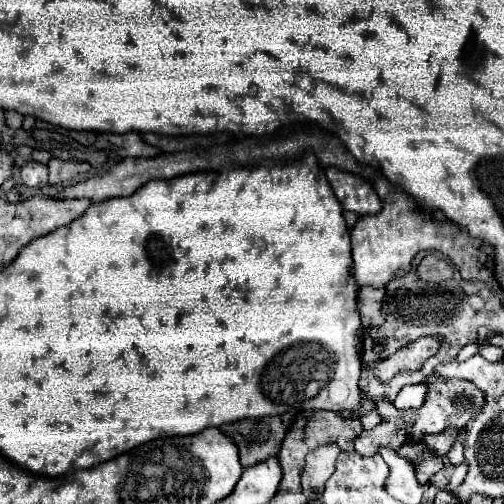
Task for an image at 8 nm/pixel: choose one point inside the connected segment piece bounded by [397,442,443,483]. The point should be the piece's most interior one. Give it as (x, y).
(426, 463)

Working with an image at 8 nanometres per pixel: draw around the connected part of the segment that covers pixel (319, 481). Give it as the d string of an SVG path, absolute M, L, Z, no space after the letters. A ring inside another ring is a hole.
M327 444L307 454L307 464L301 478L303 478L303 490L309 496L309 500L321 500L325 482L335 472L335 458L339 456L339 452L341 452L339 446Z

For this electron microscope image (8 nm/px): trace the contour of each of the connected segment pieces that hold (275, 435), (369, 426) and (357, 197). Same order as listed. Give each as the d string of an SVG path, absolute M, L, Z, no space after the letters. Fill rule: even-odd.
M269 416L263 420L239 420L221 426L221 430L235 440L243 468L255 466L277 454L287 432L281 416Z
M376 410L360 414L359 418L363 424L364 430L372 430L382 421L381 416Z
M327 168L327 180L345 210L357 212L359 216L381 212L381 200L367 180L337 168Z

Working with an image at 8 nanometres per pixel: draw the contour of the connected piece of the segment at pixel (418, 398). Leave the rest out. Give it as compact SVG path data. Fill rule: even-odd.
M426 381L409 384L401 389L393 404L399 410L418 409L424 403L427 391Z

